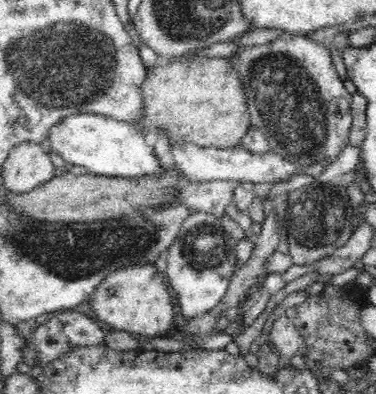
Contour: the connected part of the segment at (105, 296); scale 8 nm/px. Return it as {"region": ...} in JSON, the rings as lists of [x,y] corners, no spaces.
{"region":[[[134,264],[113,271],[96,284],[94,292],[88,296],[88,304],[98,319],[109,324],[112,329],[132,333],[134,336],[151,339],[168,332],[174,322],[174,304],[155,264]]]}

